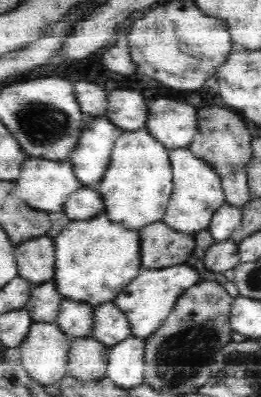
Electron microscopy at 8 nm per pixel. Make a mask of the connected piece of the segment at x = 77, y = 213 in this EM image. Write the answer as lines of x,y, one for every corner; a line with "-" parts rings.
82,186
72,192
62,207
69,220
87,220
104,212
103,197
95,187

